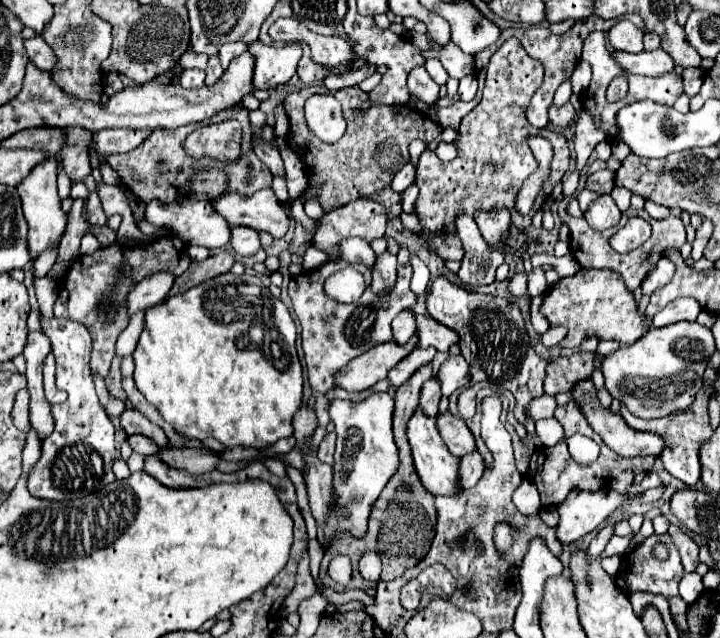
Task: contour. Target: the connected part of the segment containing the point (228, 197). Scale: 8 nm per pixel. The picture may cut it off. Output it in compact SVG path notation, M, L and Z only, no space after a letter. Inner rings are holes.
M260 189L252 197L244 197L236 191L224 193L212 201L216 213L220 213L230 227L250 227L266 231L272 237L284 237L288 231L288 215L272 189Z

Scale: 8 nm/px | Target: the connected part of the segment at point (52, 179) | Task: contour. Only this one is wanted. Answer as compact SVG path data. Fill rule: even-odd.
M48 157L46 161L38 163L22 183L16 185L16 191L22 199L26 221L30 225L30 231L28 231L30 255L40 255L46 247L56 245L66 229L66 213L60 209L60 199L56 193L56 177L58 177L58 163L54 157Z

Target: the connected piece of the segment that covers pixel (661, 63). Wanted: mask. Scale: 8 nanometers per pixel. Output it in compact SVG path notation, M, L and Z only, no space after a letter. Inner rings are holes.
M658 47L656 51L642 51L638 55L612 51L612 57L630 75L652 75L654 77L654 75L662 75L674 69L672 57L662 47Z

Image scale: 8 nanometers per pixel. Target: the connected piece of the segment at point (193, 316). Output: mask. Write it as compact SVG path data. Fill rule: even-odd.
M224 273L208 283L204 283L204 287L192 287L192 291L186 291L184 295L176 295L170 297L168 301L154 305L146 311L146 325L144 331L140 335L138 347L134 351L134 381L136 387L144 393L144 397L156 405L156 409L160 411L160 415L180 433L186 433L194 439L216 439L220 441L224 447L232 449L232 447L254 447L254 449L264 449L272 443L276 443L282 437L290 437L292 435L292 415L298 411L300 403L302 403L302 367L296 355L296 325L286 309L286 305L274 297L272 301L272 293L268 291L268 287L260 281L260 277L256 275L232 275L232 273Z

